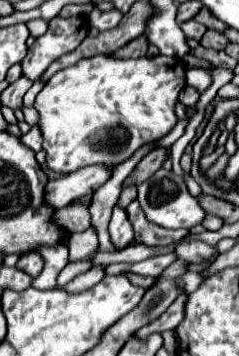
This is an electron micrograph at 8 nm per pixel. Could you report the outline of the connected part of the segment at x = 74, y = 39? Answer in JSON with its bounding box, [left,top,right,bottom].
[21,16,89,82]

